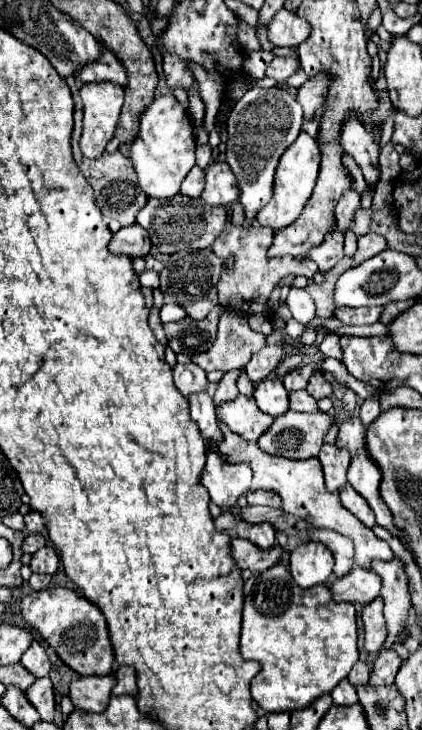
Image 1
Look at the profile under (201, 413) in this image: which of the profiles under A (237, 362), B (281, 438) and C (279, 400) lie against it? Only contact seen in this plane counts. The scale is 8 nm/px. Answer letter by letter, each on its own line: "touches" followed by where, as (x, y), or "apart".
A: apart
B: apart
C: apart

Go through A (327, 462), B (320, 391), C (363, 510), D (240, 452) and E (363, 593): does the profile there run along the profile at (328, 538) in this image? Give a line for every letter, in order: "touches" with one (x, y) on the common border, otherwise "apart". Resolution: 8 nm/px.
A: apart
B: apart
C: apart
D: touches (341, 534)
E: touches (348, 572)

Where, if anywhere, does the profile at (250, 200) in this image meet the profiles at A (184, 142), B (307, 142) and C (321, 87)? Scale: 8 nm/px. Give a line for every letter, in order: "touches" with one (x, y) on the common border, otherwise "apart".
A: apart
B: touches (274, 176)
C: touches (300, 105)

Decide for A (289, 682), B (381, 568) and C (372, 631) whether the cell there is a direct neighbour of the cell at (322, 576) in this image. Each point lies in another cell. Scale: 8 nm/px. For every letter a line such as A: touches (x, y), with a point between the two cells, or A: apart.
A: touches (299, 584)
B: apart
C: apart

